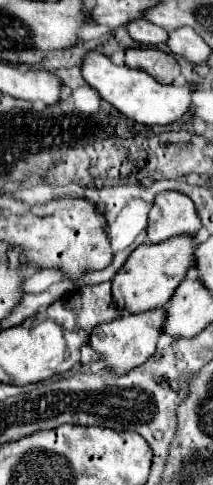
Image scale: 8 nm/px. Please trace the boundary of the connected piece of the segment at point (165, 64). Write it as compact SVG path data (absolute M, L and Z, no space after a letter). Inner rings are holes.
M156 48L126 50L126 66L128 64L134 64L134 66L146 64L142 70L148 72L150 76L154 76L162 84L170 84L180 74L180 66L178 66L176 58L172 54L156 50Z

